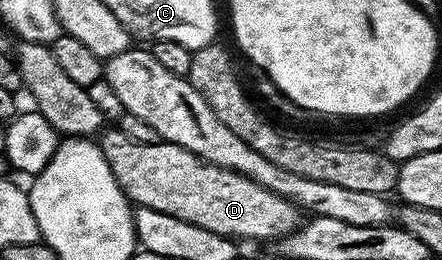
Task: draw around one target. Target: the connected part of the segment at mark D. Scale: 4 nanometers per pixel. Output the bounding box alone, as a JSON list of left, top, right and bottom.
[98,129,302,241]

